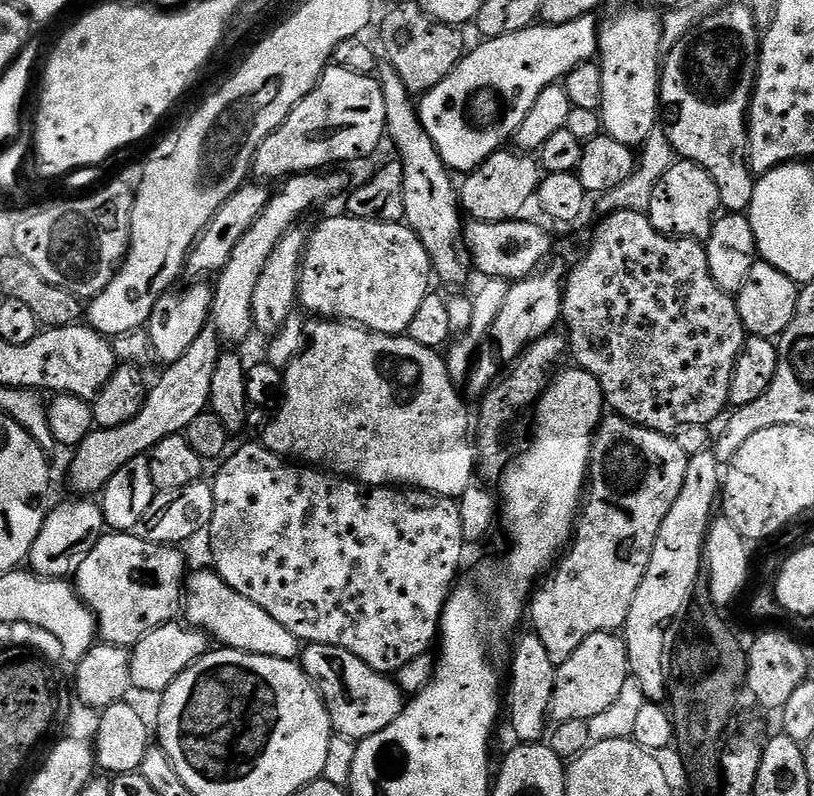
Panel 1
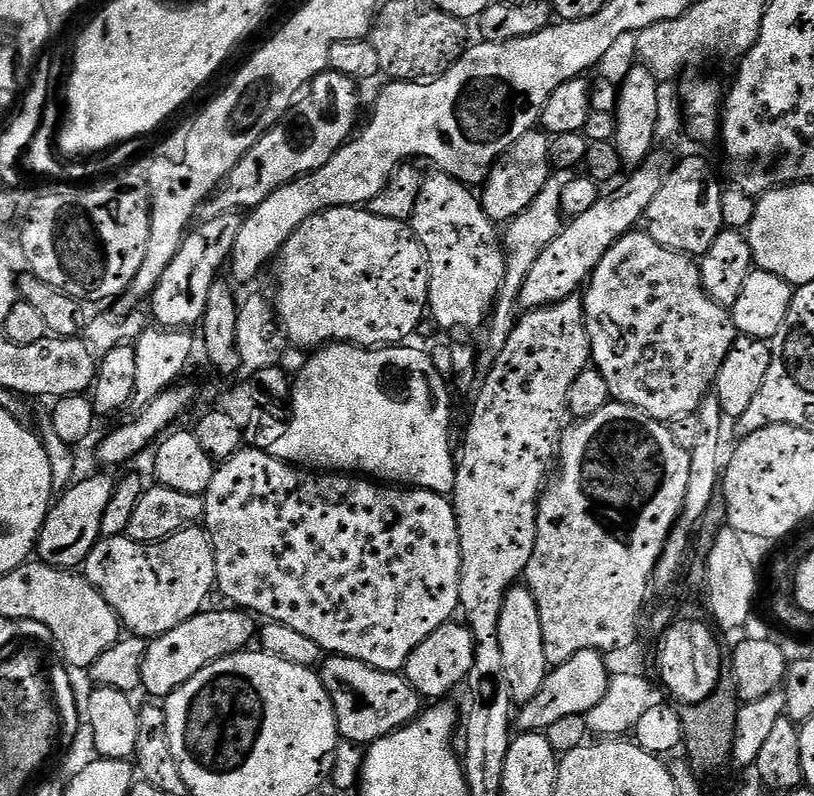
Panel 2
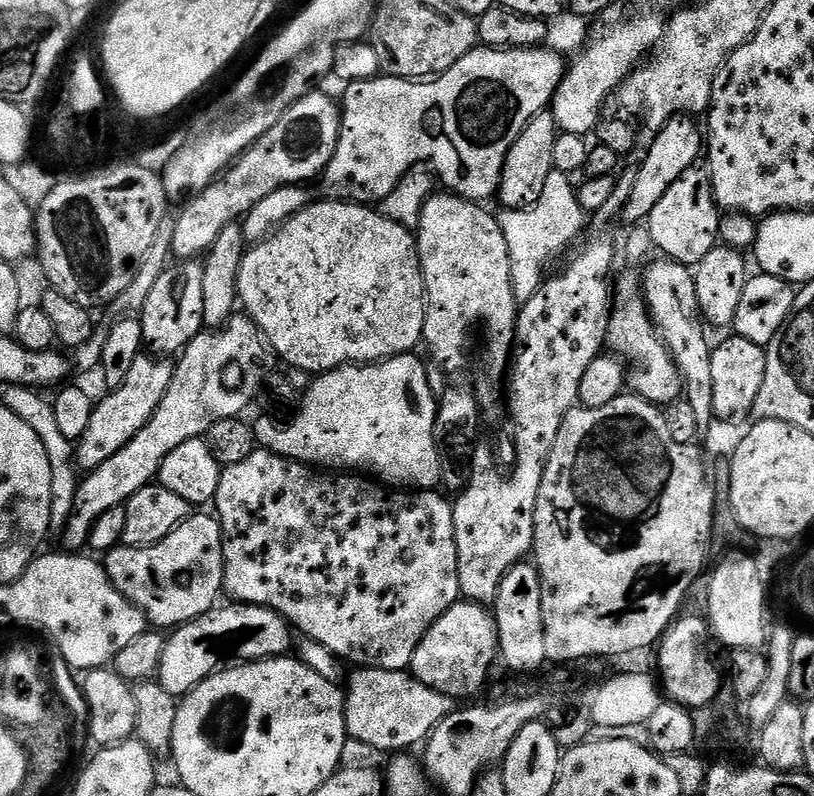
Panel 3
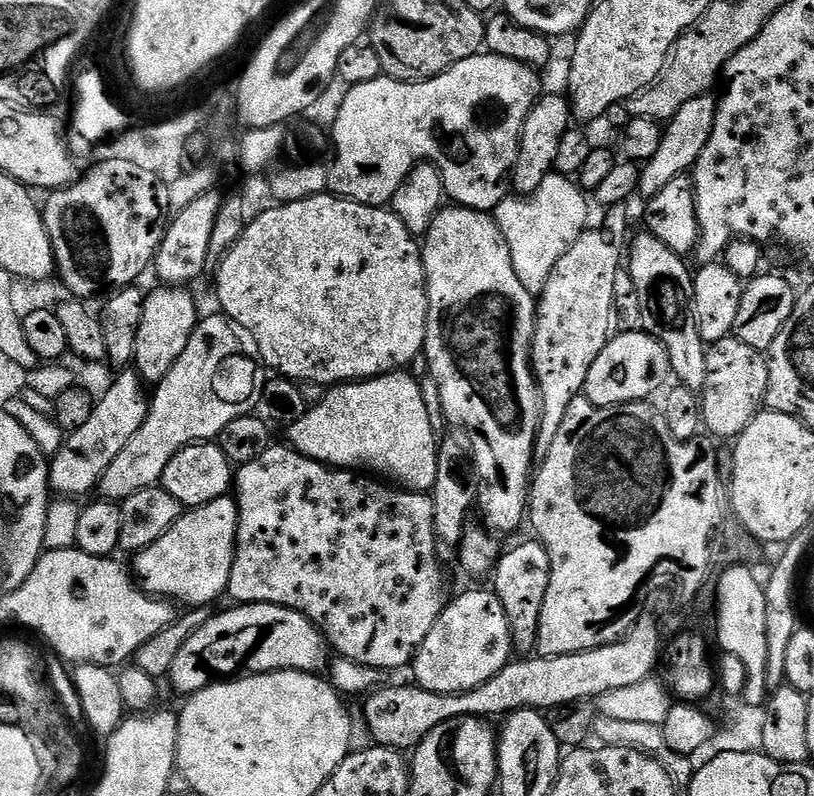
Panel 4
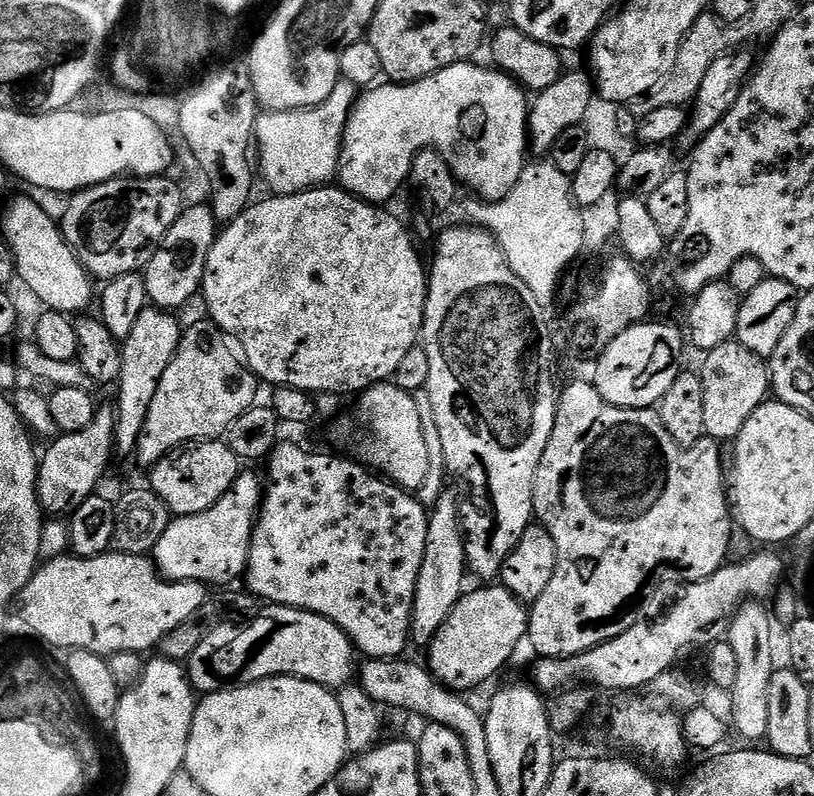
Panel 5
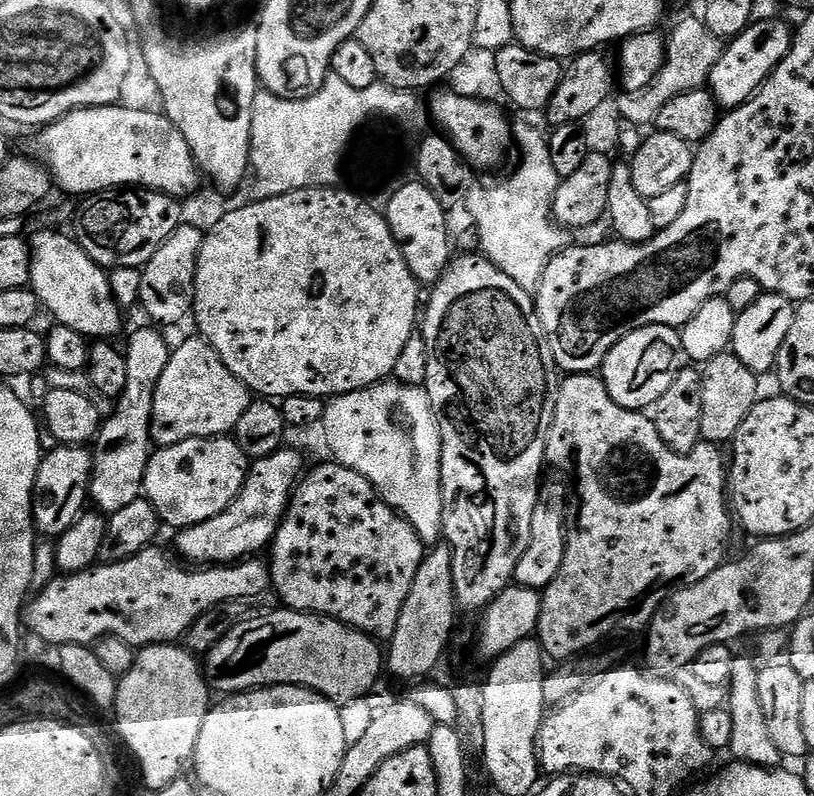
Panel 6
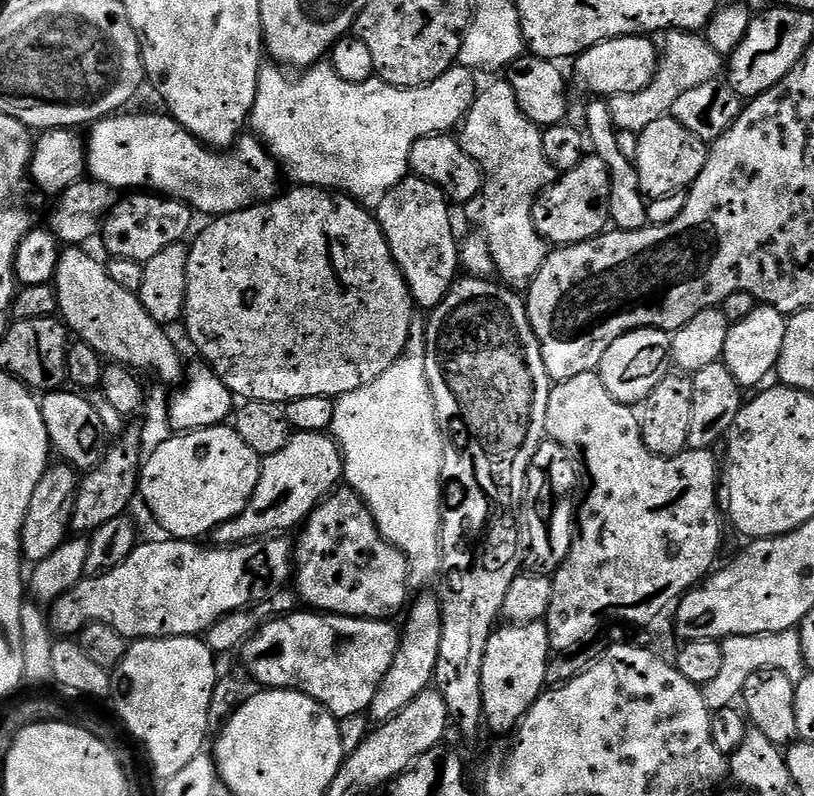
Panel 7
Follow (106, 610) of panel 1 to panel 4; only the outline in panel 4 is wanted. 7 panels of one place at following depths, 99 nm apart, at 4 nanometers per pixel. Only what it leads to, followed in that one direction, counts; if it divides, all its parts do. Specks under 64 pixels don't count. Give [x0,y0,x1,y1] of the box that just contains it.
[134,495,238,606]

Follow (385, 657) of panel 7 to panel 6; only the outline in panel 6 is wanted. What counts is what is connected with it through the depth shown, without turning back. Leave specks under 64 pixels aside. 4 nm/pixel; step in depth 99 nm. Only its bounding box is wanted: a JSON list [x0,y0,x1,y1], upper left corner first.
[202,610,386,706]

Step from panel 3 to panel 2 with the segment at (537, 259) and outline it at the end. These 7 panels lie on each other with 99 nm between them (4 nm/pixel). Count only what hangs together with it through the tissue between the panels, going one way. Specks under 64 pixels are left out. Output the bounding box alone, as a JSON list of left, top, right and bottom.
[476,175,566,374]

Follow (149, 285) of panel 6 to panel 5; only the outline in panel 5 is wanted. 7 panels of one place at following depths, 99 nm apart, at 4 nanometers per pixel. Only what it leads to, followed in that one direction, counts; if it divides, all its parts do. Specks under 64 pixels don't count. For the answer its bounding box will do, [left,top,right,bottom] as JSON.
[143,204,213,310]

